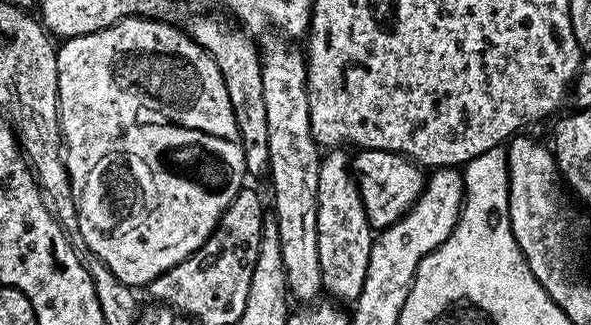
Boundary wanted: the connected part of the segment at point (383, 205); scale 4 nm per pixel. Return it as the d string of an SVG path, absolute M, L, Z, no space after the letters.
M357 150L350 170L360 190L368 224L373 229L383 229L397 223L424 192L426 175L420 164L398 151Z

